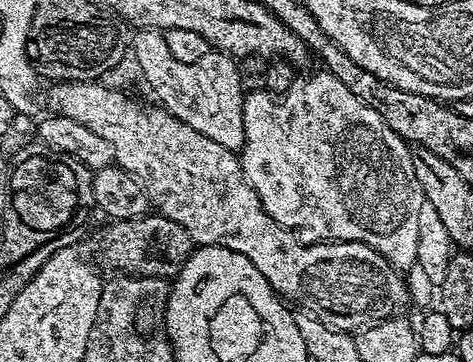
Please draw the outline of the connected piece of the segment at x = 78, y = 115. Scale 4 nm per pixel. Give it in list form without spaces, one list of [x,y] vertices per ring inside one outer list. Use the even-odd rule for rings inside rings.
[[[101,80],[91,82],[58,82],[50,85],[49,90],[49,106],[54,115],[67,120],[75,120],[75,124],[83,124],[83,128],[91,128],[91,132],[95,132],[95,136],[103,136],[103,140],[107,140],[107,144],[111,144],[113,156],[116,165],[122,166],[129,174],[140,182],[141,187],[145,189],[145,194],[149,197],[152,209],[156,213],[162,214],[167,220],[175,220],[175,224],[179,224],[183,228],[187,228],[187,232],[191,236],[191,240],[197,246],[226,246],[235,252],[239,252],[243,256],[247,256],[247,260],[251,260],[251,264],[255,264],[255,268],[259,268],[259,272],[263,272],[263,276],[267,280],[267,284],[271,284],[273,293],[280,296],[286,303],[292,304],[298,311],[307,313],[313,318],[318,318],[325,326],[330,326],[333,330],[343,330],[346,332],[362,332],[370,326],[379,325],[389,319],[396,319],[401,309],[409,302],[409,290],[405,287],[405,282],[400,278],[402,276],[392,263],[386,260],[378,250],[374,250],[365,242],[336,242],[322,241],[316,245],[305,245],[300,241],[298,235],[290,229],[285,229],[271,217],[263,208],[263,204],[259,200],[259,196],[251,188],[251,184],[245,179],[245,174],[241,170],[241,159],[234,151],[223,148],[223,144],[215,144],[215,140],[211,140],[207,136],[203,136],[203,132],[195,132],[195,128],[191,128],[187,124],[183,124],[183,120],[179,120],[168,110],[160,105],[144,106],[141,102],[136,102],[133,98],[128,98],[121,90],[112,90],[106,83]]]

